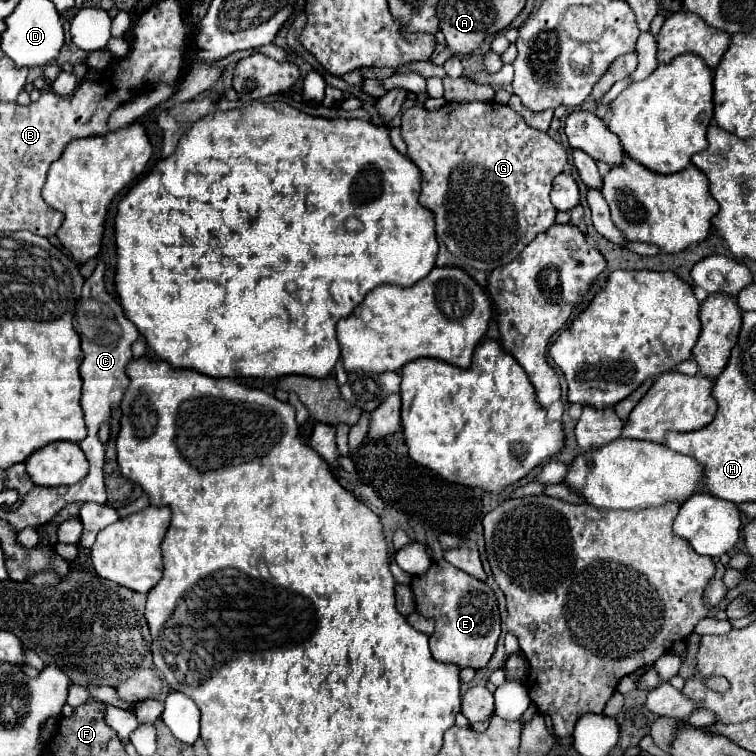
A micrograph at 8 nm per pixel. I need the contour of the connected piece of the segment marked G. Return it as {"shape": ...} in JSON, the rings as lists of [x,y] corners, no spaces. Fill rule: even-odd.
{"shape":[[[446,102],[440,110],[426,110],[426,108],[414,106],[414,108],[408,108],[408,110],[402,112],[402,138],[404,138],[406,146],[408,146],[408,158],[422,170],[420,204],[434,212],[436,236],[448,246],[448,250],[456,258],[460,258],[468,266],[490,274],[494,268],[512,262],[518,256],[518,252],[528,246],[528,242],[532,242],[540,232],[548,230],[554,224],[556,208],[550,202],[550,188],[552,188],[552,178],[558,176],[564,170],[566,162],[568,162],[566,150],[564,150],[562,144],[554,142],[546,132],[530,128],[524,122],[524,118],[518,112],[514,112],[508,104],[496,104],[496,102]]]}

